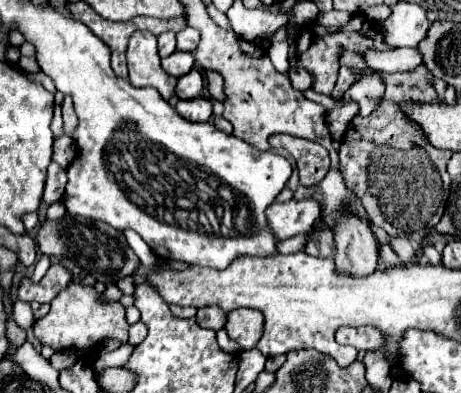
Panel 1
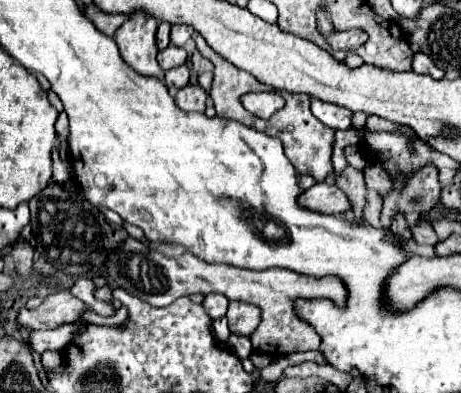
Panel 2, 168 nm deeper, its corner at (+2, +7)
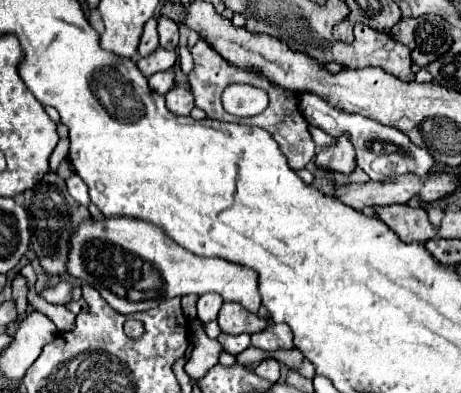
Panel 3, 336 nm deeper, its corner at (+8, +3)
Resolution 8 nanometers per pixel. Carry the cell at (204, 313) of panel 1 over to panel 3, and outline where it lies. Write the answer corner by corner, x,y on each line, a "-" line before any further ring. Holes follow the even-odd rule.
204,294
204,296
200,296
200,300
198,300
198,318
204,324
216,320
222,304
224,304
224,300
218,294

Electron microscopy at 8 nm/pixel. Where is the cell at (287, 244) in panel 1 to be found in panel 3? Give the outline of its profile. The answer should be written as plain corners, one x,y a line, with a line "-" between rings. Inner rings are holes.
310,126
312,130
312,138
314,138
314,142
320,146
320,148
330,148
330,146
334,146
336,144
336,138
332,138
332,136
328,136
326,132
322,132
320,128
314,128
314,126

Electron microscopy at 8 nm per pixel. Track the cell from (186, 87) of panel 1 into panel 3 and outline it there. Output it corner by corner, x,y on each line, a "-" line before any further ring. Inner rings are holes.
166,70
166,72
158,72
158,74
152,74
148,78
148,84
154,92
158,94
166,94
170,92
170,88
174,86
174,72
172,70

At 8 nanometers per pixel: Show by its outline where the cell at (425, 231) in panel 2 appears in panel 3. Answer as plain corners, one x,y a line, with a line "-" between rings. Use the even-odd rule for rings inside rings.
394,204
394,206
376,206
374,210
376,210
376,216
388,228
392,228
404,242
424,244
426,240
432,240
436,236
436,230
428,222
424,208

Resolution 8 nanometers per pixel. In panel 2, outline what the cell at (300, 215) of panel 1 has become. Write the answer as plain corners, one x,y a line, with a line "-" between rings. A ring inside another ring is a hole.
314,184
302,194
302,206
322,214
344,214
352,208
348,196
334,184

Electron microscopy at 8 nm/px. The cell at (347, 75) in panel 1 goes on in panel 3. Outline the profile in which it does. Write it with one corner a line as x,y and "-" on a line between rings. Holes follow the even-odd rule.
302,94
298,104
300,104
304,118
312,126
322,128
326,134
330,134
334,138
342,136
342,134
350,134
352,146
356,150
356,164
372,180
386,180
392,176
400,176
404,172
412,172
416,176
428,176
436,168
436,162
432,160
432,156
424,148
418,148
416,144
412,144
410,138
396,128
384,126
376,120
370,120
370,118
364,118
358,114
344,114
340,110
334,110
324,100
320,100
318,96
312,96
312,94

